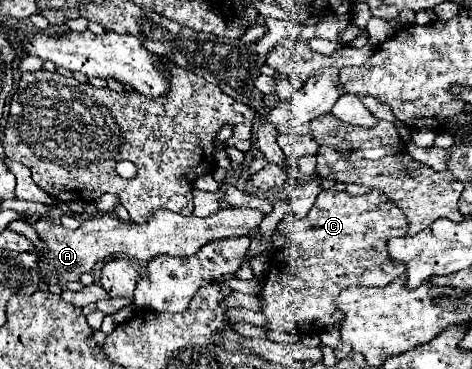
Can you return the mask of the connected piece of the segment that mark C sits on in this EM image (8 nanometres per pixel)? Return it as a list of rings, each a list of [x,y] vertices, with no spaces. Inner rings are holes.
[[[371,189],[361,197],[349,197],[345,191],[321,191],[315,199],[315,205],[307,213],[307,217],[295,221],[285,219],[281,229],[287,235],[287,245],[271,255],[269,271],[265,275],[263,287],[257,293],[261,303],[261,313],[265,315],[267,323],[265,329],[269,331],[299,331],[299,333],[319,333],[329,325],[341,321],[341,315],[335,311],[335,299],[341,289],[363,285],[363,287],[383,287],[393,279],[403,275],[403,263],[391,261],[387,257],[387,241],[391,237],[407,235],[407,219],[397,205],[387,199],[381,191]]]

